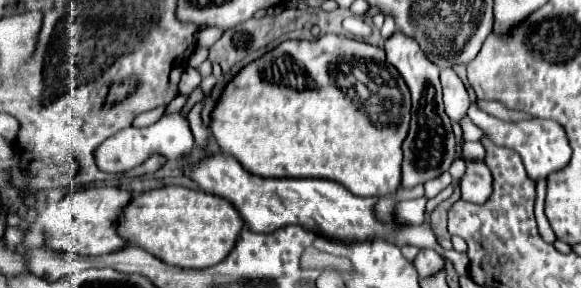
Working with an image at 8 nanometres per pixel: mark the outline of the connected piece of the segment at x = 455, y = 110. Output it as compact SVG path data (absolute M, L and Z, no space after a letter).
M451 67L441 71L441 85L443 85L443 102L445 113L451 121L461 123L463 117L467 117L467 109L471 105L469 93L463 85L463 81L455 75Z

